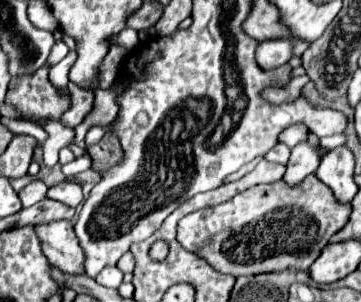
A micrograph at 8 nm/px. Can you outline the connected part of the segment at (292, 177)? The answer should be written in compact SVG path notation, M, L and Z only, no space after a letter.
M310 134L308 142L292 148L292 156L286 164L286 174L284 174L286 184L296 186L296 184L300 184L300 180L304 180L312 172L316 172L320 160L318 160L318 152L314 152L314 148L318 148L318 138L314 134Z

